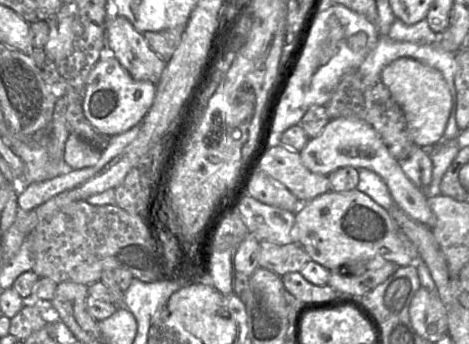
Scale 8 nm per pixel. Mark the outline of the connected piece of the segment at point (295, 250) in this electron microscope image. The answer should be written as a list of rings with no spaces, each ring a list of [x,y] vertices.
[[[269,241],[259,242],[258,267],[268,269],[279,276],[289,272],[300,272],[311,260],[296,242],[279,245]]]

